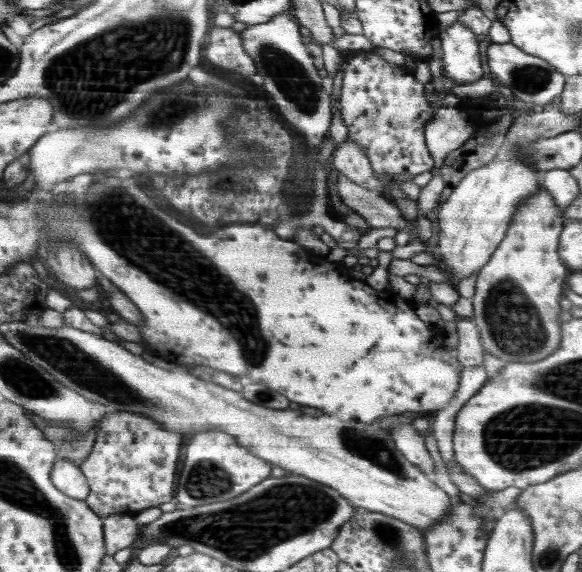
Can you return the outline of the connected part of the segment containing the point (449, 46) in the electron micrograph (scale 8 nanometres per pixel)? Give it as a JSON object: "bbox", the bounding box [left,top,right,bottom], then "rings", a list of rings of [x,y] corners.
{"bbox":[440,20,483,85],"rings":[[[457,20],[447,30],[440,32],[443,50],[443,72],[457,82],[457,85],[470,84],[483,77],[483,67],[479,54],[477,35]]]}

